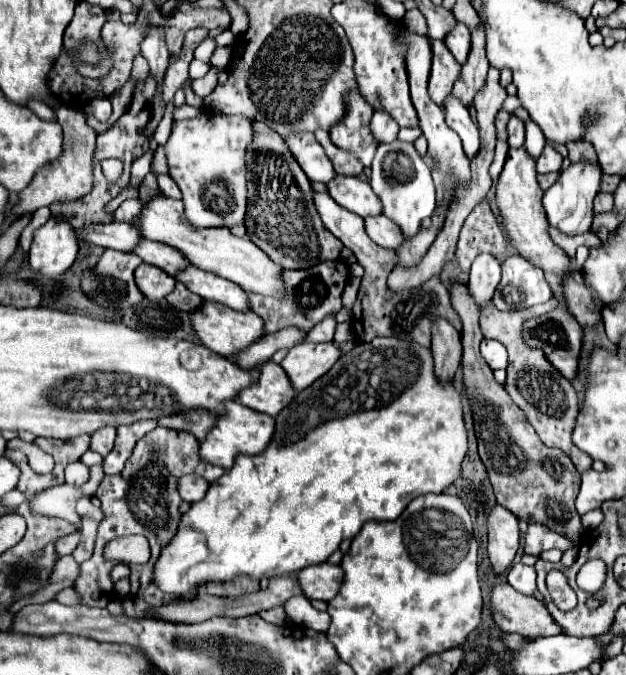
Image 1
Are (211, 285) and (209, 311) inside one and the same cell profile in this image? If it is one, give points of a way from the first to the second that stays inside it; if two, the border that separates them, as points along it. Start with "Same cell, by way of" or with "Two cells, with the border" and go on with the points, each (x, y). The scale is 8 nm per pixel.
Two cells, with the border (203, 300), (210, 300), (210, 302), (219, 302), (220, 304), (224, 304), (224, 306), (229, 306), (230, 308), (239, 311), (246, 311), (251, 309)

